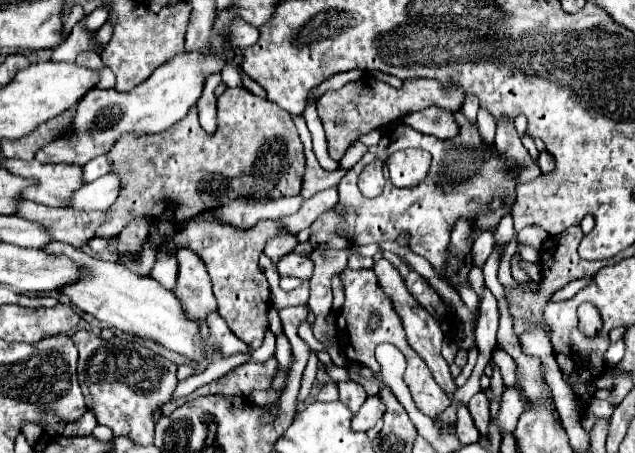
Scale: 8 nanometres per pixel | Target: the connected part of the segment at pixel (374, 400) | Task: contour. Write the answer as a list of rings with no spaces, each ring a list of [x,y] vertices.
[[[368,396],[358,414],[352,418],[352,430],[354,432],[366,432],[370,430],[384,414],[384,404],[380,402],[378,396]]]

